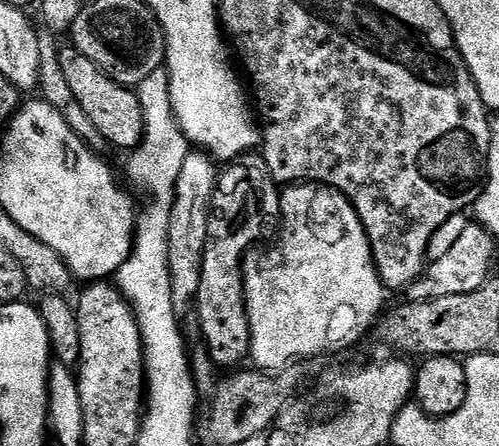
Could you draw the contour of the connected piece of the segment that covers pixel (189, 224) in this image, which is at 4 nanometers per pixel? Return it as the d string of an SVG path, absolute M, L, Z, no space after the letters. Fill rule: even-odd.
M190 152L176 168L178 170L177 183L173 186L173 207L167 215L169 223L167 252L170 253L171 291L175 308L178 314L185 316L188 310L190 313L194 309L197 301L219 166L204 152Z

